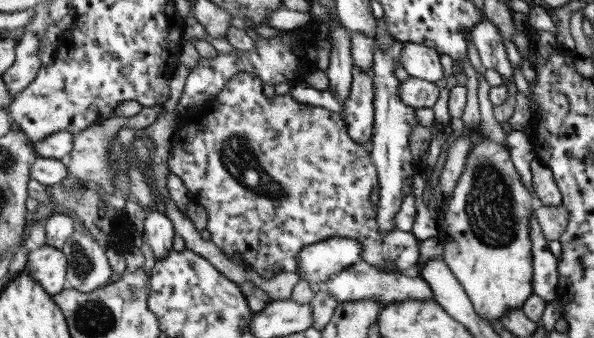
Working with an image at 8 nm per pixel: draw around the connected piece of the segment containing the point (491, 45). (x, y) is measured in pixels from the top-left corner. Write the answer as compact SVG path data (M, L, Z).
M483 19L473 25L469 31L471 43L477 50L484 69L493 69L501 75L502 84L512 79L512 65L507 60L503 39L499 31L487 20Z

